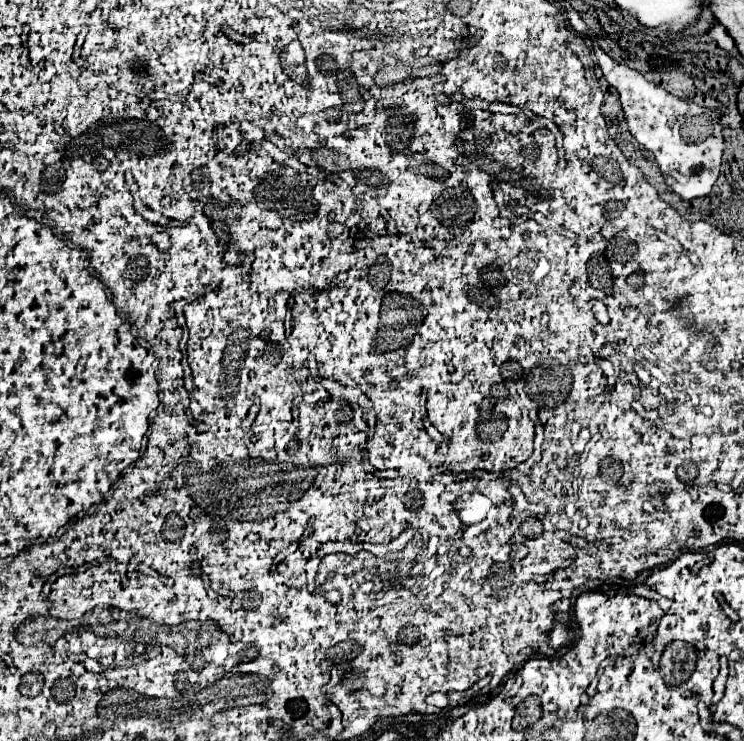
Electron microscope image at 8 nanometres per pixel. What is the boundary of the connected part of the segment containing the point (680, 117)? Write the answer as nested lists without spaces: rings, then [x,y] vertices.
[[[597,40],[593,42],[593,52],[607,82],[615,86],[615,90],[619,92],[625,120],[629,124],[629,132],[633,134],[633,138],[645,150],[651,150],[655,154],[655,160],[665,176],[677,170],[687,178],[685,186],[679,184],[679,188],[673,190],[679,192],[679,196],[685,200],[707,196],[721,172],[721,156],[725,150],[719,114],[715,110],[697,106],[695,102],[677,98],[665,88],[649,82],[641,72],[615,62],[613,58],[609,58],[609,54],[605,54],[599,48]]]

